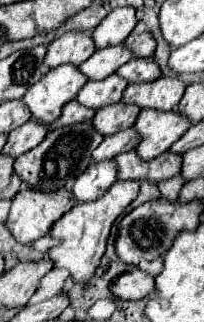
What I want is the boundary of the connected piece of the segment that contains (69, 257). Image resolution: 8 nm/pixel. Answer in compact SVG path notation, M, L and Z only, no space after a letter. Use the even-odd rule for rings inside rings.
M115 181L103 197L95 199L95 201L87 201L87 203L79 203L75 205L69 213L65 213L51 229L51 237L59 237L63 243L53 247L47 257L55 263L55 267L65 267L69 269L71 277L77 283L85 283L89 277L93 277L103 253L105 253L105 243L107 237L111 233L111 225L115 223L115 219L127 209L127 205L139 195L139 181Z

